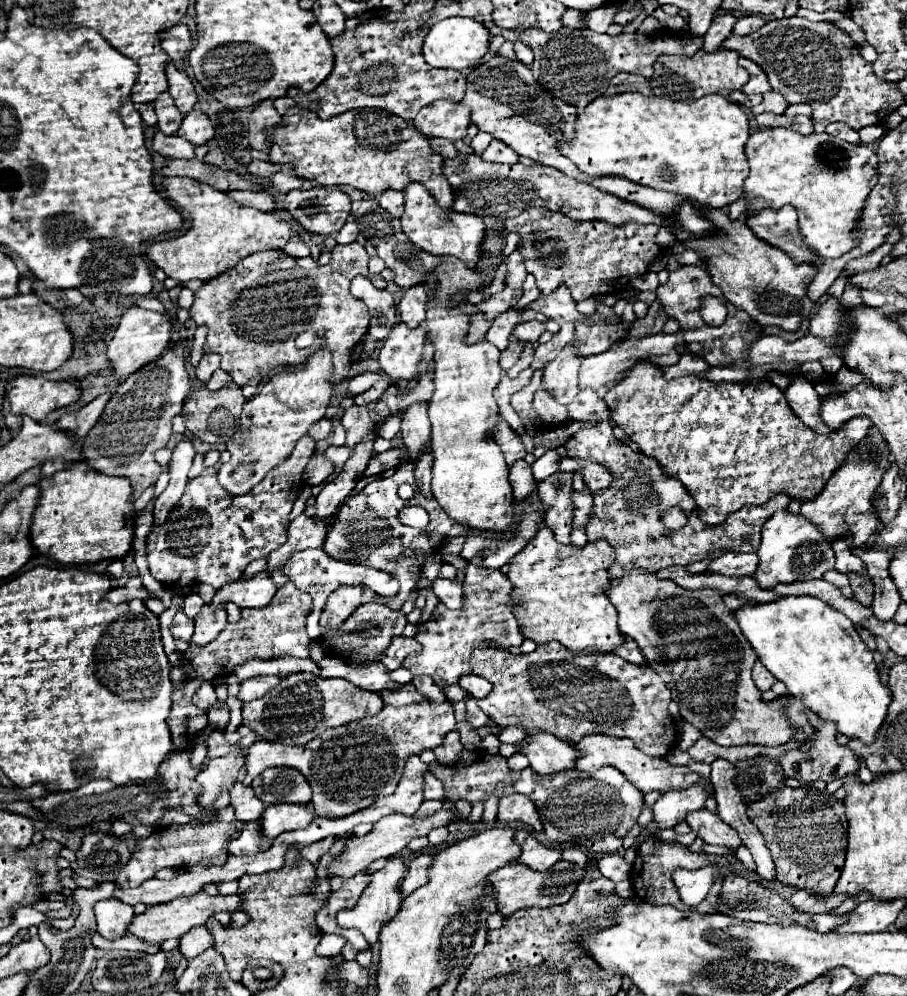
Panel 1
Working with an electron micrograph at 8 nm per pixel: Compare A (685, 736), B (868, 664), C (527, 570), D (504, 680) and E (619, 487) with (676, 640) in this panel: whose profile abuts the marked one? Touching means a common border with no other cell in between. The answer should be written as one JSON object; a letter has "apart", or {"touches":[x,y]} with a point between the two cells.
{"A":{"touches":[694,726]},"B":{"touches":[744,635]},"C":{"touches":[614,607]},"D":{"touches":[661,679]},"E":{"touches":[644,569]}}

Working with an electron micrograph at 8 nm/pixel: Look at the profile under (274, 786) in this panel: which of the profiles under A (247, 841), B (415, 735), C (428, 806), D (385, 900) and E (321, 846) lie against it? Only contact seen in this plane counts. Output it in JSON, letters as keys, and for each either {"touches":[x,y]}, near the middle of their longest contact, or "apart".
{"A":"apart","B":{"touches":[291,767]},"C":"apart","D":"apart","E":"apart"}

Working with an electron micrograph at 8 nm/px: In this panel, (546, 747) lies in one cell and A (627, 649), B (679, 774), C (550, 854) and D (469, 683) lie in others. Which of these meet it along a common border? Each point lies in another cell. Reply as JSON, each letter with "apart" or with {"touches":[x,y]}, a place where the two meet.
{"A":"apart","B":{"touches":[577,756]},"C":"apart","D":"apart"}

